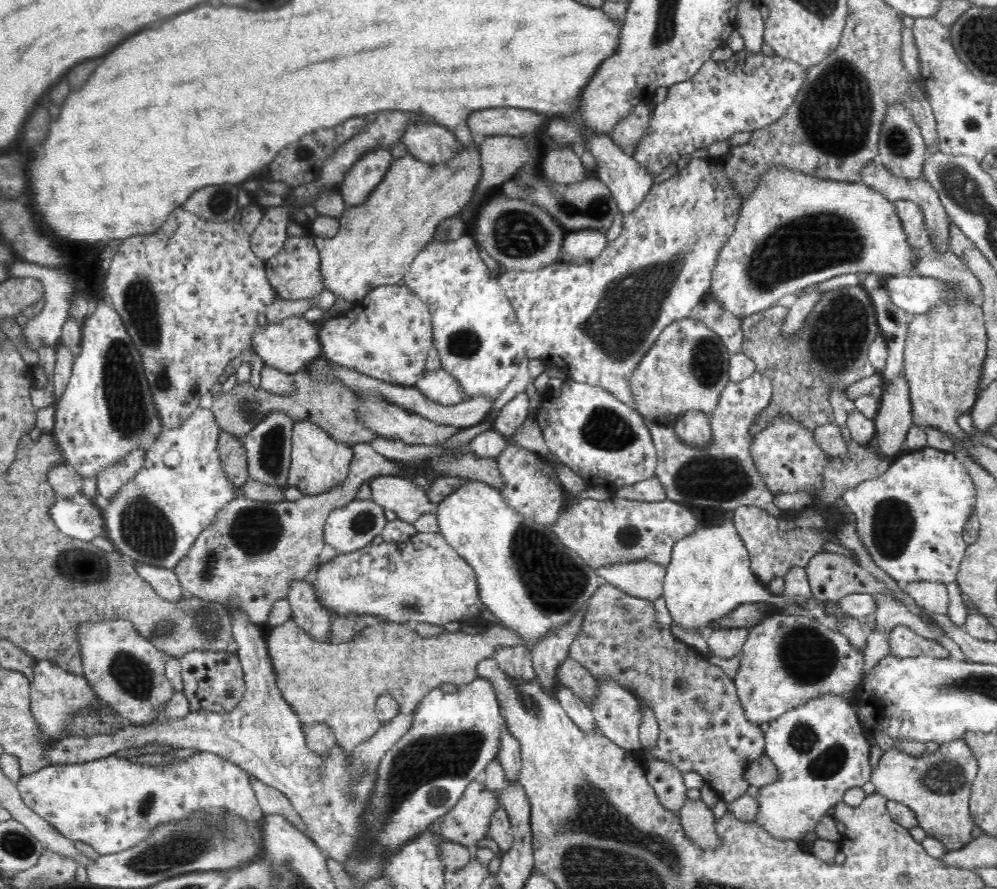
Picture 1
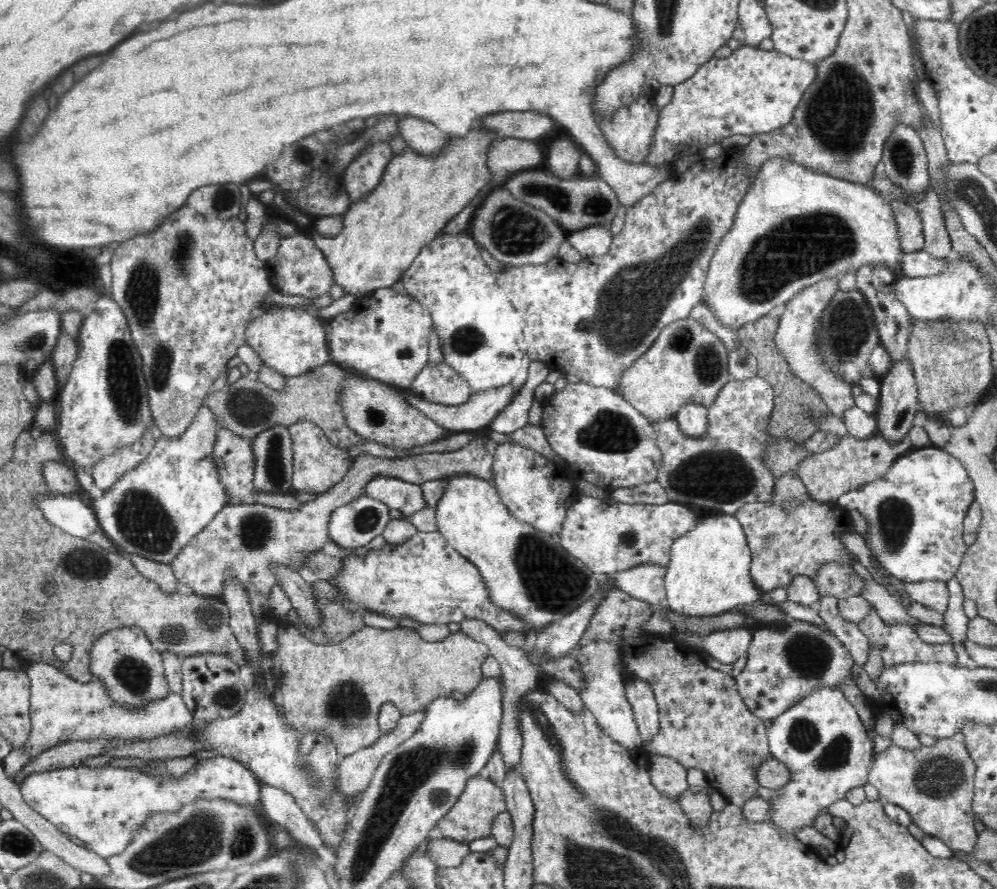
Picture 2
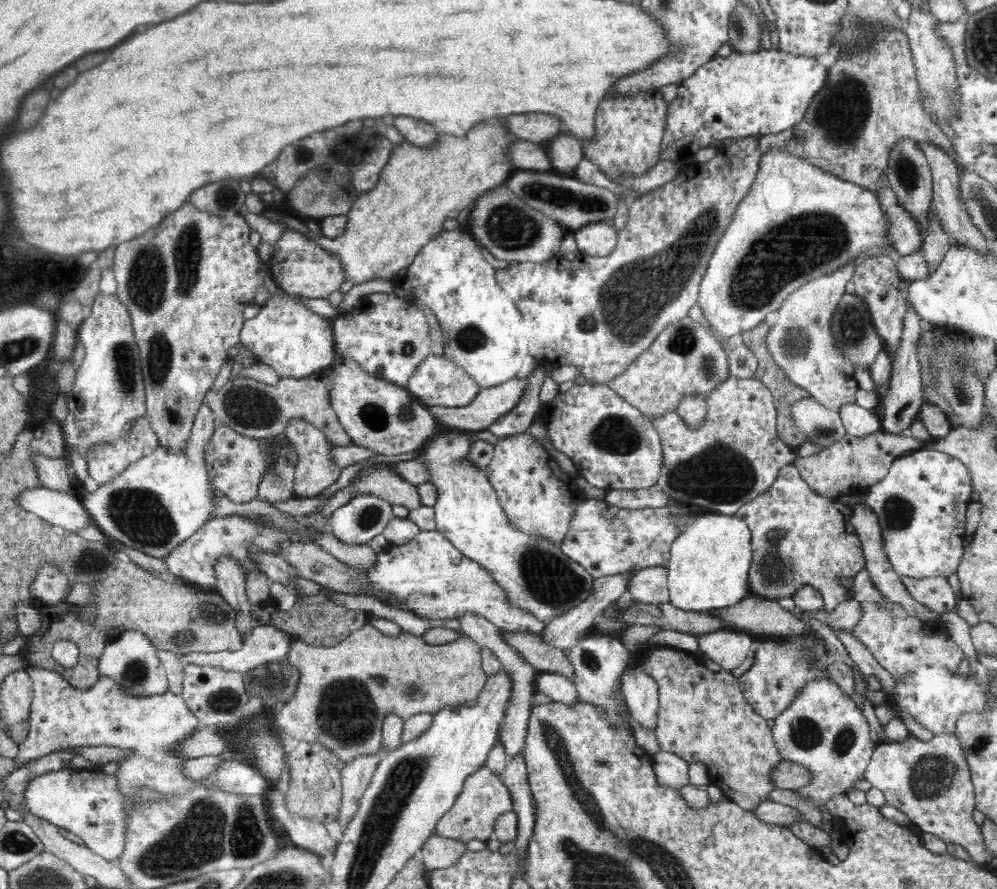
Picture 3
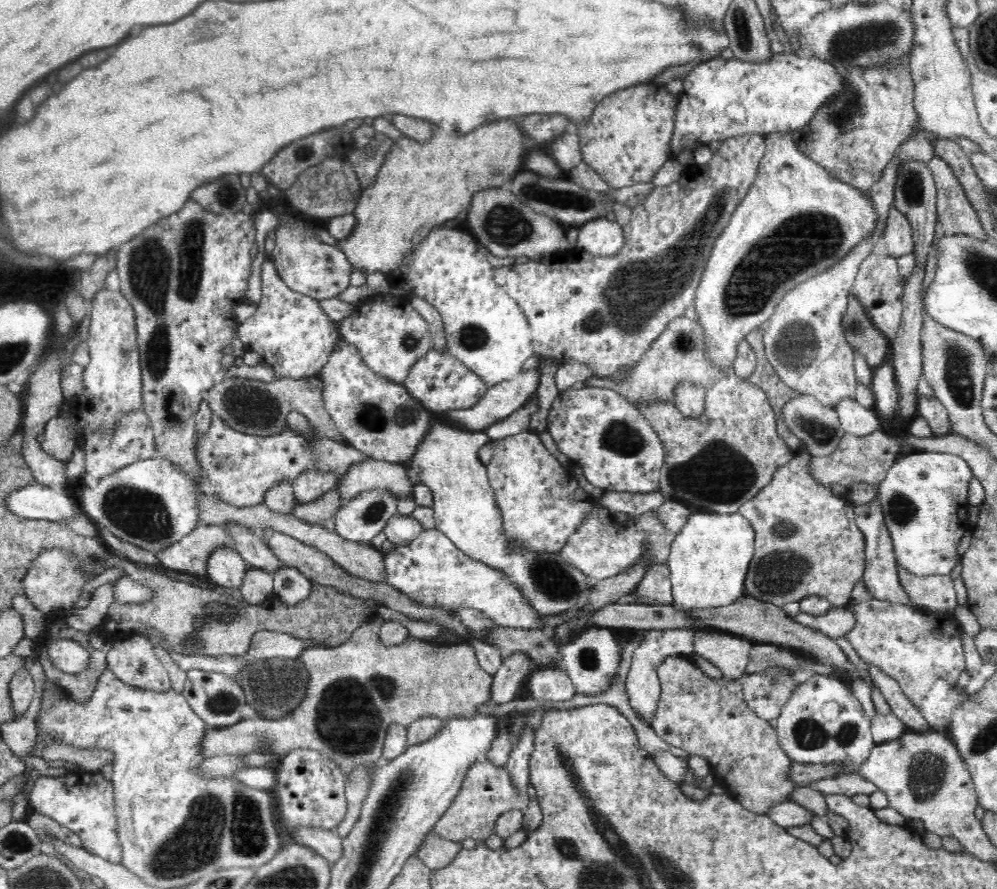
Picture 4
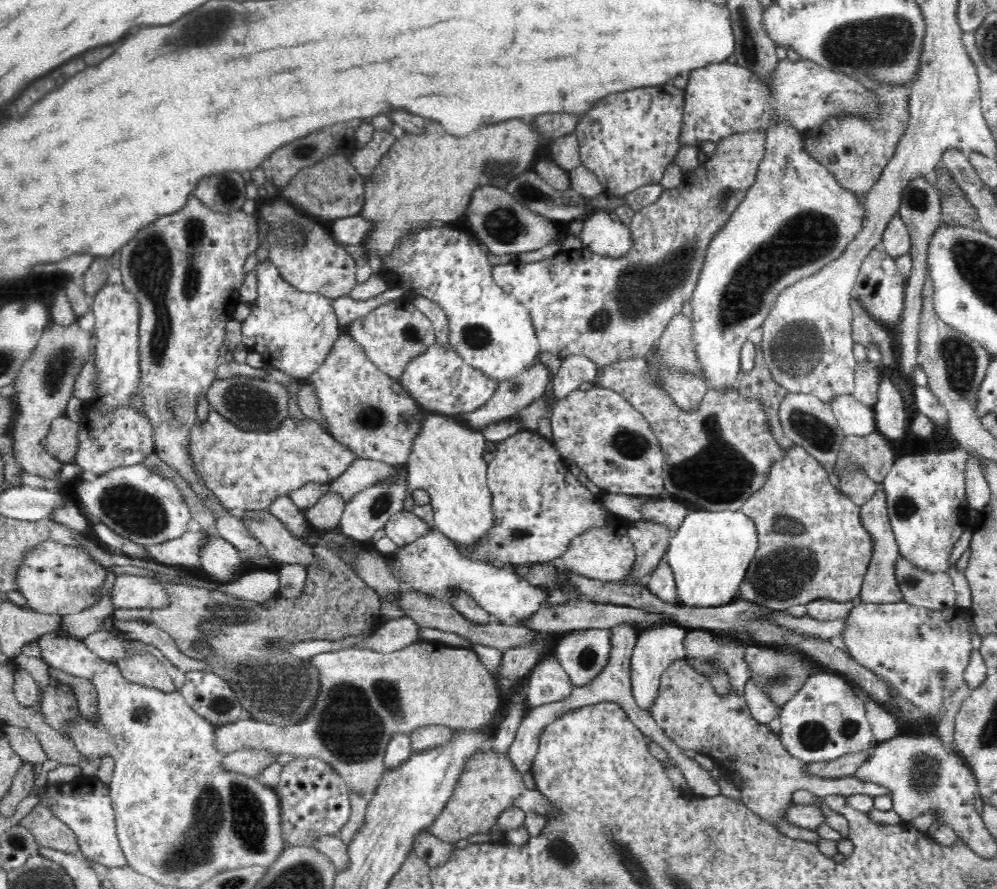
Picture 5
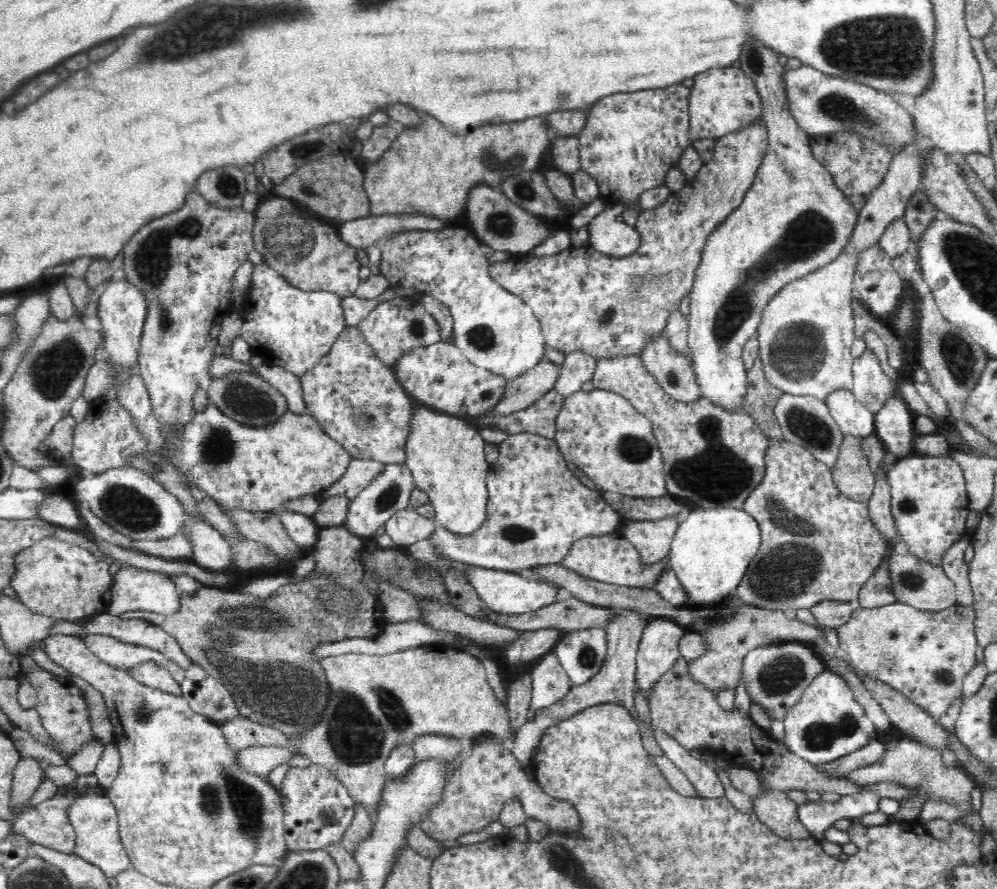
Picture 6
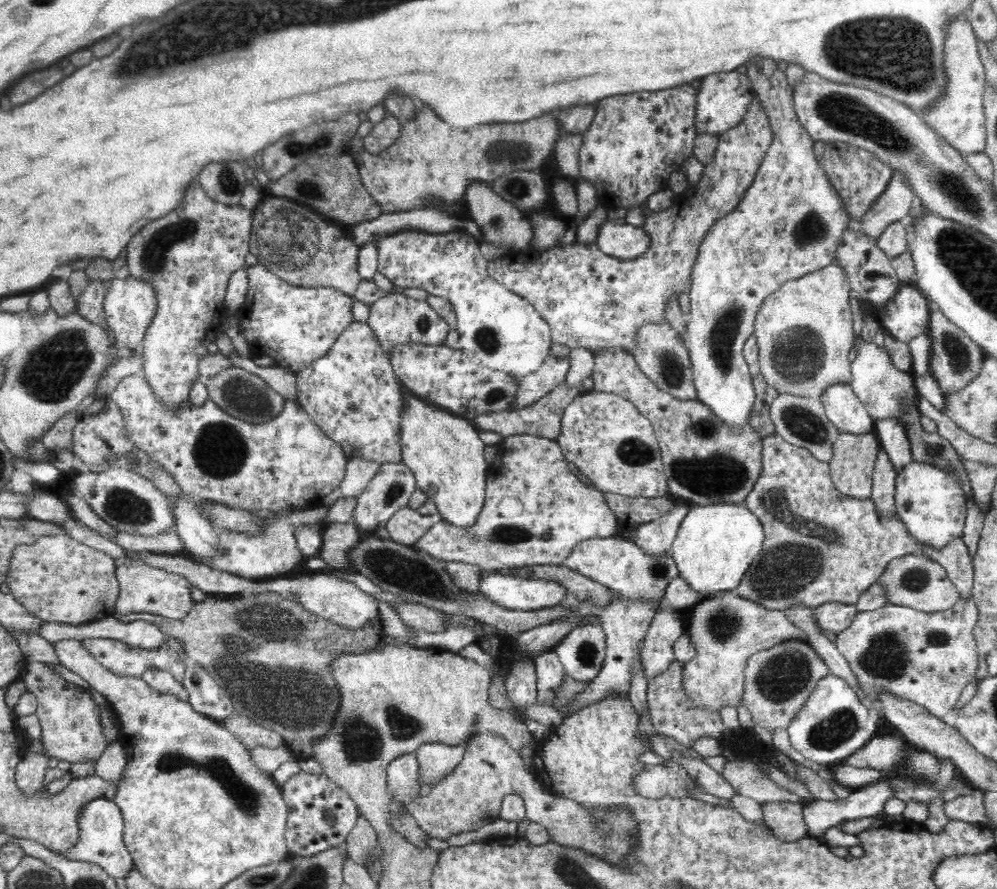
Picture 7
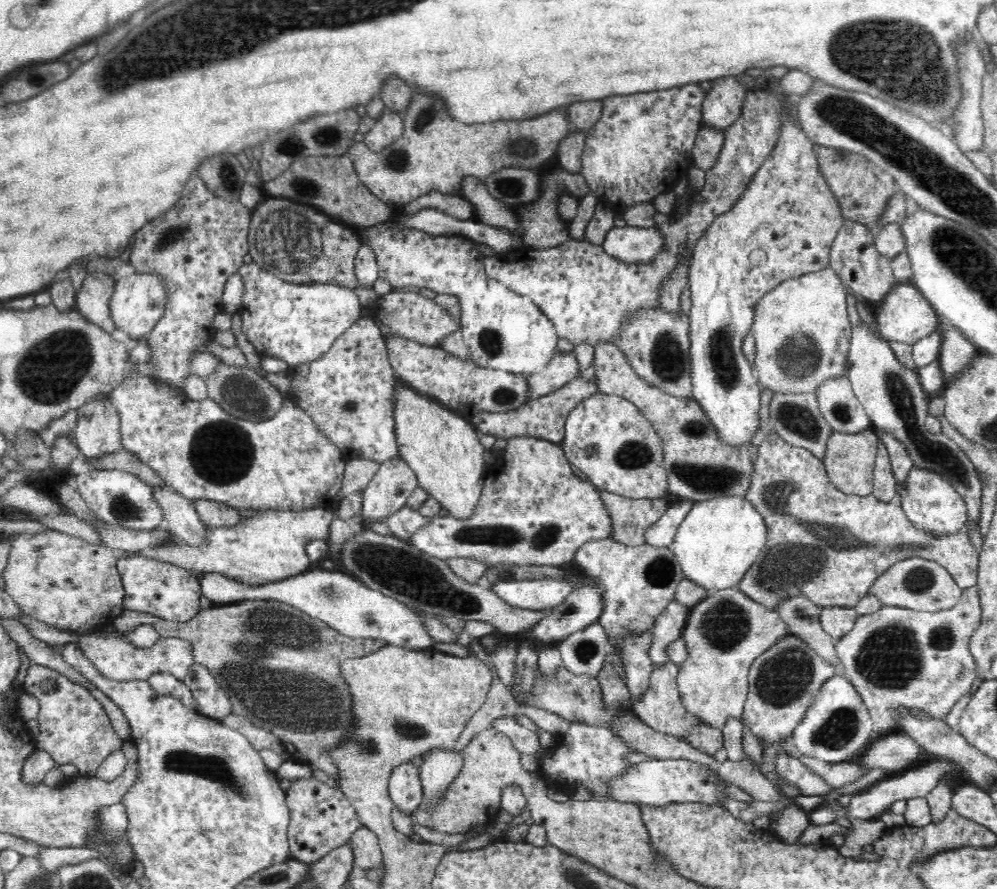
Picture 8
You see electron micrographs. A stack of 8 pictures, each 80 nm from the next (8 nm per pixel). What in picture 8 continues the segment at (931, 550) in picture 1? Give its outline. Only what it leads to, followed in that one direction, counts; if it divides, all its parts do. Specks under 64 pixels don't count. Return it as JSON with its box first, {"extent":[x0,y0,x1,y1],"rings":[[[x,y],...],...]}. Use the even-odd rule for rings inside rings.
{"extent":[898,465,967,538],"rings":[[[914,465],[898,495],[902,510],[912,525],[924,532],[930,532],[934,537],[943,538],[950,534],[957,534],[967,524],[967,506],[964,497],[938,473]]]}

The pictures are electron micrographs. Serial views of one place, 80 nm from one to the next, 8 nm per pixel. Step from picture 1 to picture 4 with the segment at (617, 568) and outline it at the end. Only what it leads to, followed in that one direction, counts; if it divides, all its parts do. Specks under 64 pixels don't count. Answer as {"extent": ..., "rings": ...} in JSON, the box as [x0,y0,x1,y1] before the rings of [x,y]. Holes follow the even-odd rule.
{"extent":[619,565,672,605],"rings":[[[650,565],[647,574],[640,579],[636,585],[635,594],[622,596],[619,604],[633,604],[641,601],[646,604],[672,605],[672,583],[670,580],[670,570],[667,565]]]}

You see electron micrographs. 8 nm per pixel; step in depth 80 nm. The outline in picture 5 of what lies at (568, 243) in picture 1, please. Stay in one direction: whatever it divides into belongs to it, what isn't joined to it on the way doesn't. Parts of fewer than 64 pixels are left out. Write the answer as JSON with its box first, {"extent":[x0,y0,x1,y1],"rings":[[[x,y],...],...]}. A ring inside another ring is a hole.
{"extent":[579,209,632,257],"rings":[[[598,209],[583,221],[579,237],[582,246],[594,254],[619,257],[632,246],[631,230],[628,225],[618,221],[612,212],[610,209]]]}

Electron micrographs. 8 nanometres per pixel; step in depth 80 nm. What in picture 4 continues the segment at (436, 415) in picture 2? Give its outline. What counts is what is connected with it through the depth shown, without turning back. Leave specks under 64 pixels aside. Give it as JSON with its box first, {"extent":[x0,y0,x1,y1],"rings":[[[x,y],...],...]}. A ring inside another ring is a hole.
{"extent":[444,368,540,431],"rings":[[[538,368],[530,369],[510,380],[492,385],[474,406],[444,411],[444,416],[462,424],[468,431],[482,431],[521,409],[536,393],[540,384],[540,373]]]}

